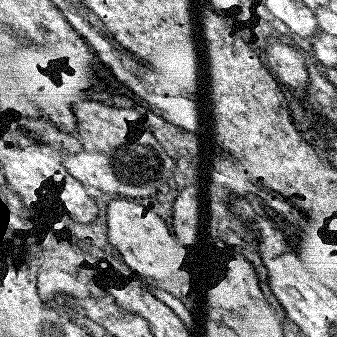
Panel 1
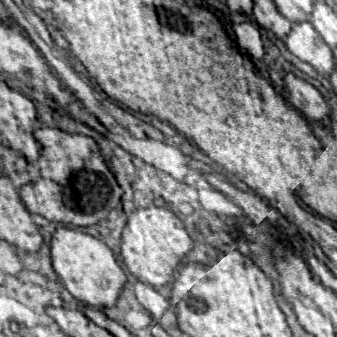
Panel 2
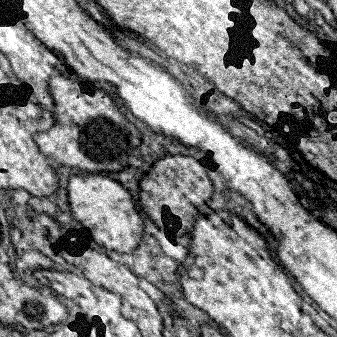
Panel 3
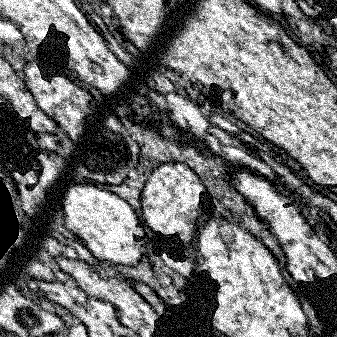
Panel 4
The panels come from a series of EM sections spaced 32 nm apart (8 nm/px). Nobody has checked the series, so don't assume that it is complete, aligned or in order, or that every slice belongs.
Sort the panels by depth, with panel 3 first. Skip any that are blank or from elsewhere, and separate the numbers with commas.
3, 4, 1, 2

